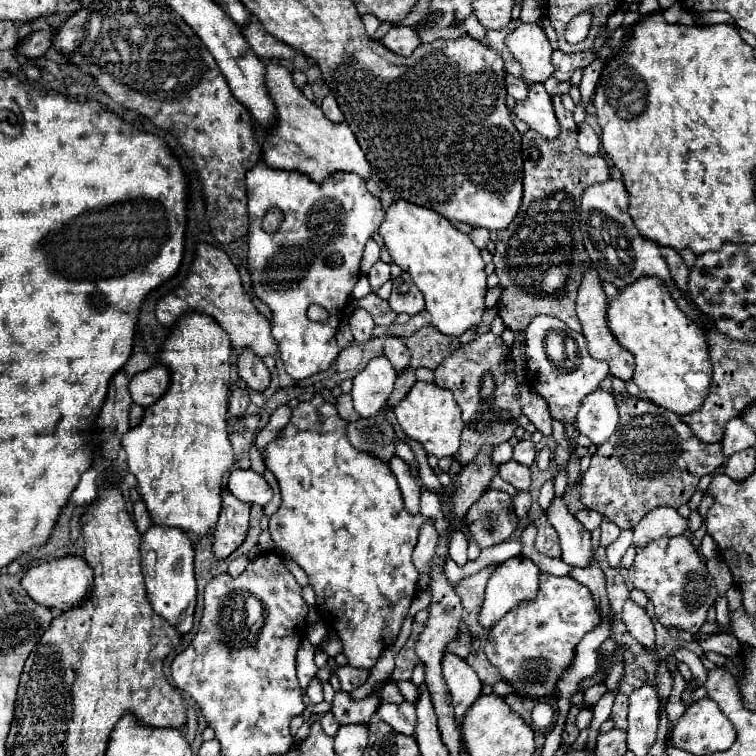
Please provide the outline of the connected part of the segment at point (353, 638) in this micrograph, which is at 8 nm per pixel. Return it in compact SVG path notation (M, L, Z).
M320 393L314 395L312 401L308 403L300 403L294 411L292 411L292 417L290 417L290 423L284 427L282 431L282 437L280 439L274 439L268 447L266 447L266 465L268 469L276 475L278 479L278 485L280 485L280 495L282 495L282 505L278 509L276 515L272 515L270 519L270 535L276 543L276 549L280 551L280 555L284 559L292 559L294 563L298 563L306 575L308 575L308 581L310 585L314 587L316 591L316 605L320 609L320 615L324 617L326 625L330 625L342 645L344 645L344 655L348 657L348 663L354 665L354 667L362 667L362 669L372 669L374 663L378 661L378 657L394 645L398 633L400 633L400 627L402 627L402 621L410 609L410 603L412 603L412 597L414 597L414 589L416 589L416 581L418 581L418 571L412 563L412 551L416 547L416 541L418 541L418 531L422 527L422 523L426 521L424 515L412 515L406 511L404 507L404 501L402 501L402 495L400 495L400 489L398 489L398 483L390 471L390 467L386 463L382 463L380 459L368 455L368 453L362 453L358 449L354 449L348 439L346 439L346 421L342 421L338 417L338 411L336 411L336 405L334 403L328 403Z

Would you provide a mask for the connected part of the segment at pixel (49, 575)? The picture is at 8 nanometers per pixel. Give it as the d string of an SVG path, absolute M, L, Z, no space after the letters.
M76 555L62 557L62 559L54 559L54 561L48 561L30 569L22 577L22 587L36 603L50 607L50 609L54 607L60 611L68 611L72 607L78 607L90 597L90 591L94 587L94 571L82 557L76 557Z

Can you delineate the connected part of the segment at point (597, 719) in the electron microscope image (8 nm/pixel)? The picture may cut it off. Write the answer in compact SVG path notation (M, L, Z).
M612 691L604 693L604 697L596 703L596 707L594 707L594 719L592 719L592 723L590 723L590 731L588 731L588 739L586 739L586 747L584 747L584 749L592 751L592 749L596 747L598 729L600 729L600 725L610 717L612 705L614 705L614 693L612 693Z

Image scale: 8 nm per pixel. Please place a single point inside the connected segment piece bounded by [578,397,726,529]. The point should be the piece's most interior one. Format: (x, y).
(653, 460)

